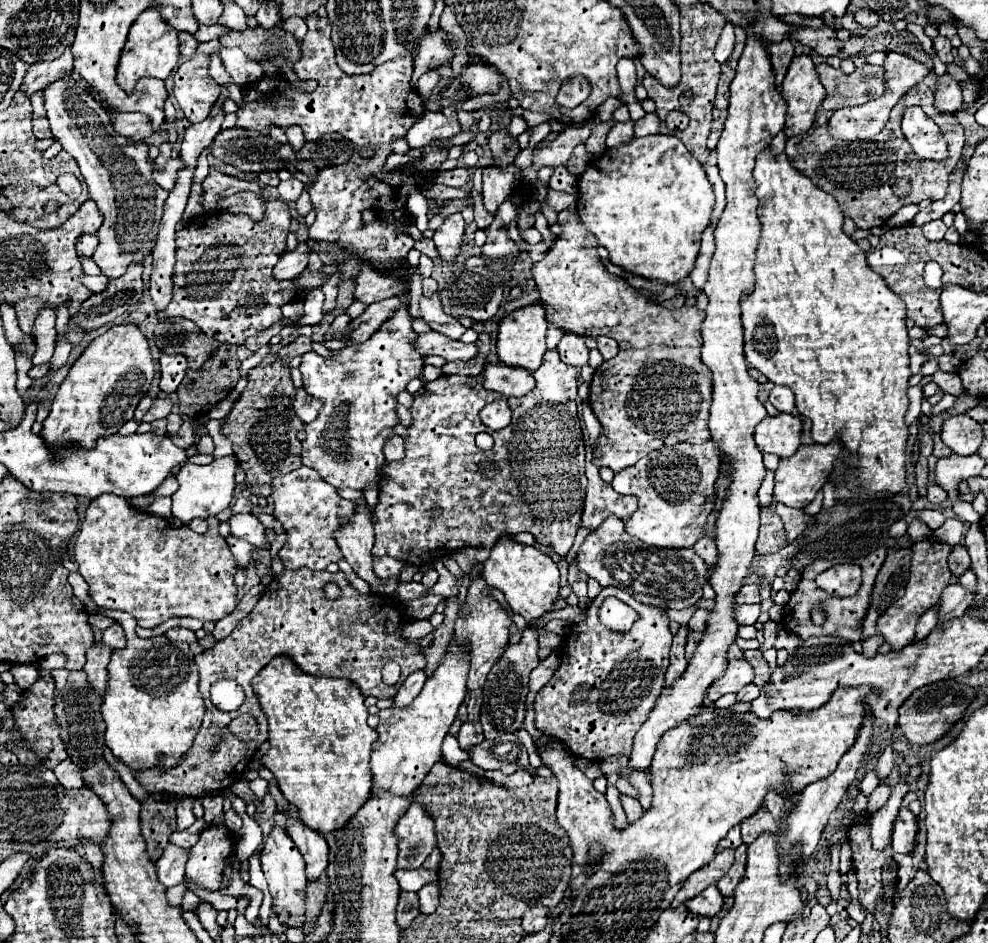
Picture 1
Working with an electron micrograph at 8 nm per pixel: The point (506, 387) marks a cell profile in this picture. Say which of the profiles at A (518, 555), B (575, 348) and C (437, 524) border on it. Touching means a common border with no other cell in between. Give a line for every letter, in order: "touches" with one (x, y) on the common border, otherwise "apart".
A: apart
B: apart
C: touches (529, 391)

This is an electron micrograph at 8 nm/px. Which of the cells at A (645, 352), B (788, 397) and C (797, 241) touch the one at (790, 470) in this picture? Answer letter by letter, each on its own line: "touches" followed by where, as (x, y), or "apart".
A: apart
B: apart
C: touches (831, 441)

